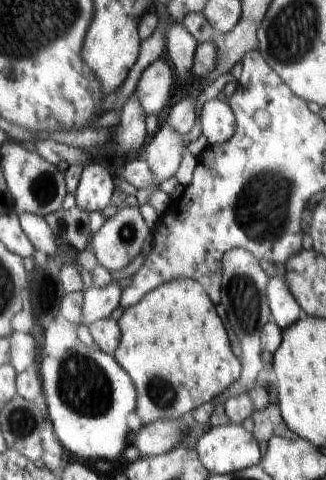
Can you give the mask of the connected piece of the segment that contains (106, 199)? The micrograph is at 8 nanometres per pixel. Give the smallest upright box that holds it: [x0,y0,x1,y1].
[74,164,114,211]

